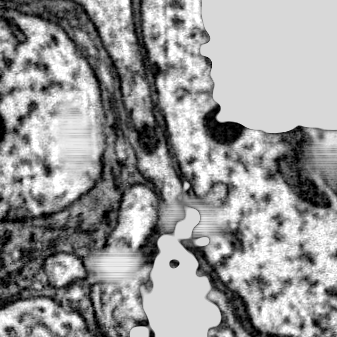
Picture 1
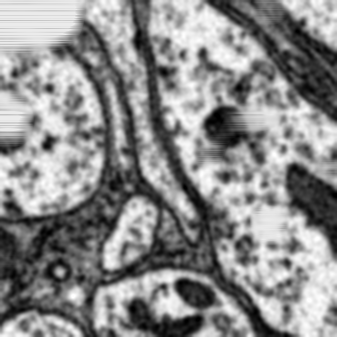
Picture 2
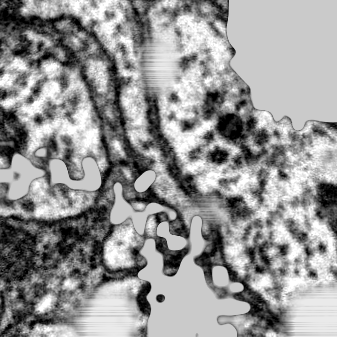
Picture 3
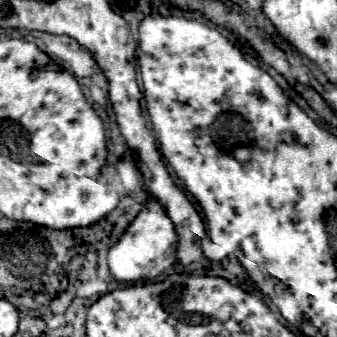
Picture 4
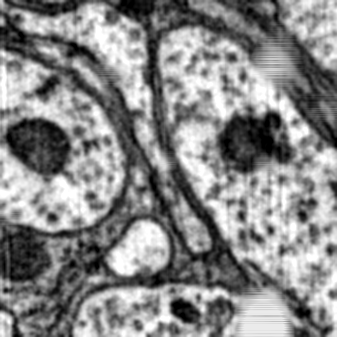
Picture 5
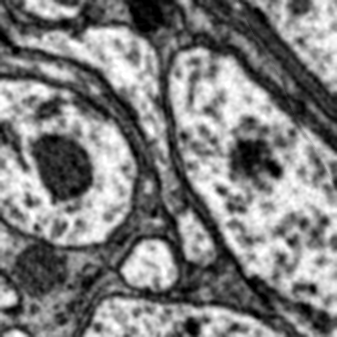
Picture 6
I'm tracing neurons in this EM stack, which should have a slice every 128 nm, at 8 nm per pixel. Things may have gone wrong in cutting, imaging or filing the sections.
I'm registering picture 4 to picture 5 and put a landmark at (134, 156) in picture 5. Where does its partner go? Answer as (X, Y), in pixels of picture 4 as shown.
(120, 139)

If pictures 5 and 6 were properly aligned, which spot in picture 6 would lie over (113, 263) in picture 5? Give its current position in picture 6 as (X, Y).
(121, 270)

